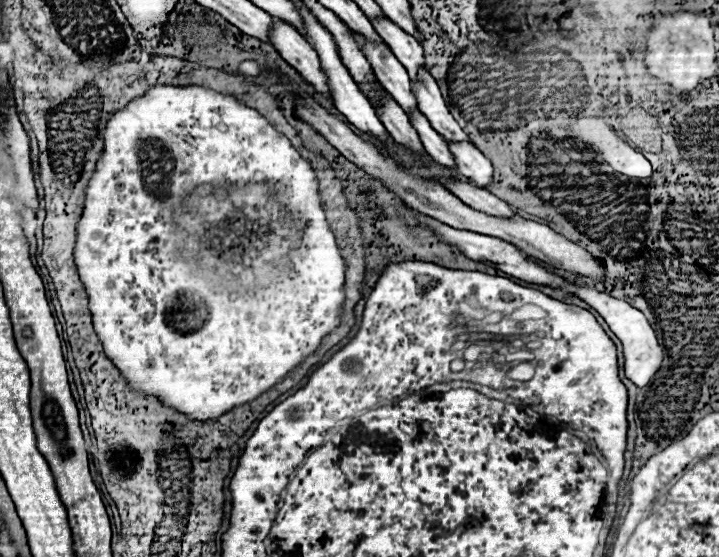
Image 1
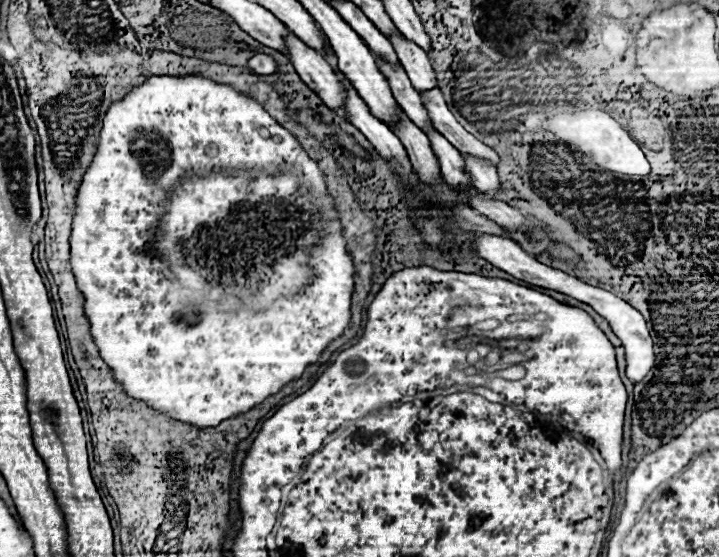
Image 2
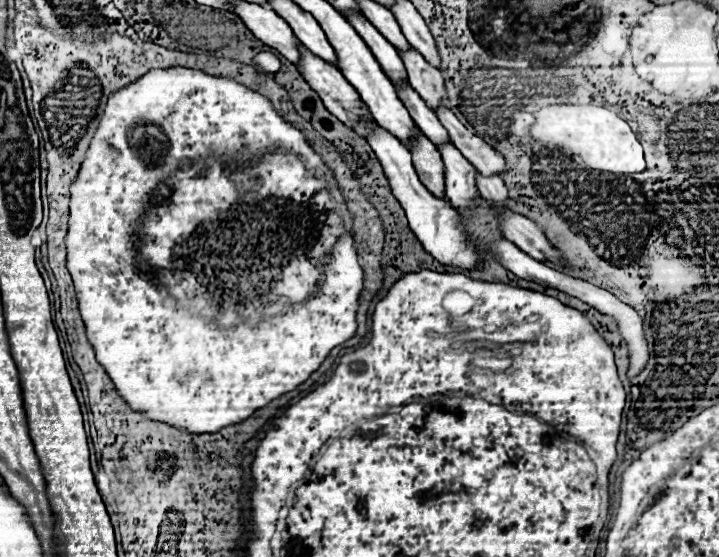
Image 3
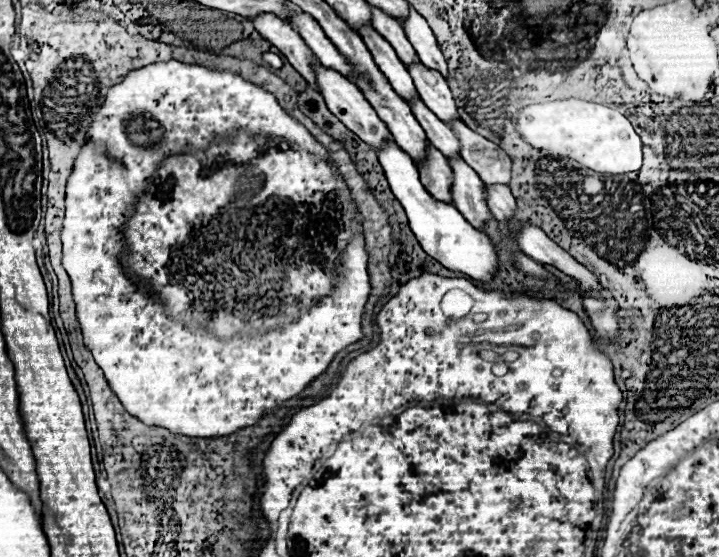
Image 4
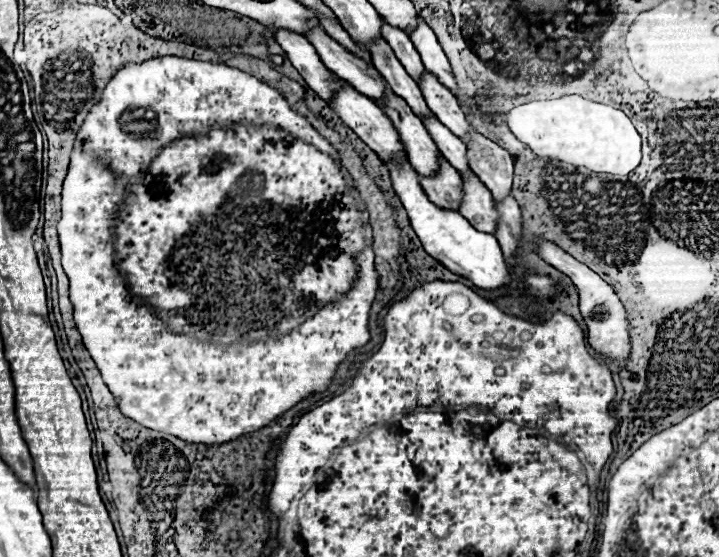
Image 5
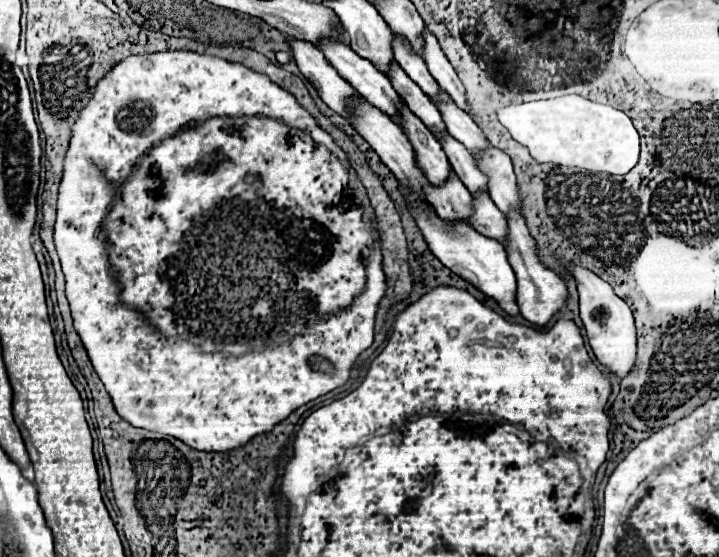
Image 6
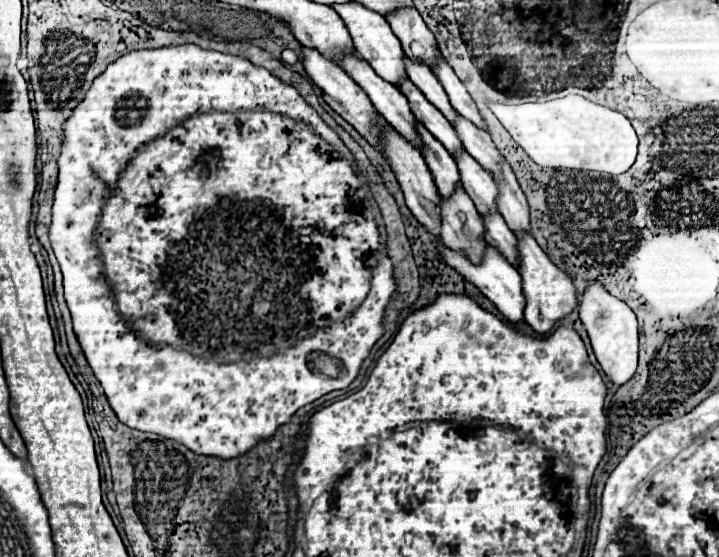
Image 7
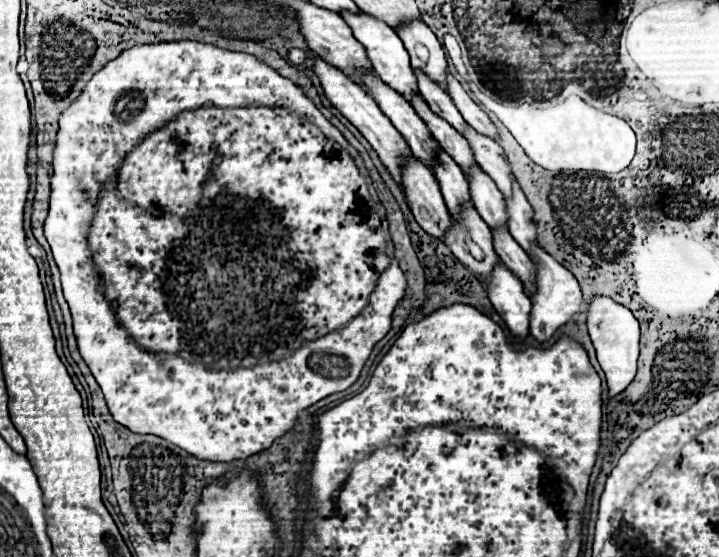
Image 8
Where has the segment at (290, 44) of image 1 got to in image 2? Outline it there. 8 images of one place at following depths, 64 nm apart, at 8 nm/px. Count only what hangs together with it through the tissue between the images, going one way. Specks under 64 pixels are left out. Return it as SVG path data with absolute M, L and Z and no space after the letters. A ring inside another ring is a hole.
M288 32L284 36L284 44L298 76L324 100L326 106L330 106L338 116L346 118L346 112L342 110L342 98L346 92L342 90L342 84L338 82L338 76L326 58L306 46L294 32Z

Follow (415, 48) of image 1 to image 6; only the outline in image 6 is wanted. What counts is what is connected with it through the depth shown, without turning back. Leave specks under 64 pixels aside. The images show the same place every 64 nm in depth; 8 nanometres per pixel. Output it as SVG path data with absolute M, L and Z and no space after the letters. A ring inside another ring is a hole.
M444 90L438 92L438 100L432 100L432 104L440 110L446 130L454 138L458 138L470 152L478 152L488 146L488 140L482 134L482 130L474 124L474 120L464 110L460 110L454 104L454 100Z

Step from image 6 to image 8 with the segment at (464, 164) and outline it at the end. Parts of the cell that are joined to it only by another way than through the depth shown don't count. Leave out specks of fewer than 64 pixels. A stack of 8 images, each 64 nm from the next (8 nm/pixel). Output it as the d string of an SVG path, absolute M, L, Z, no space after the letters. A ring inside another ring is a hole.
M478 166L468 168L464 174L468 180L472 202L474 202L476 210L480 212L480 216L486 220L486 224L492 228L494 226L506 226L504 196L496 188L494 180L486 172L482 172Z

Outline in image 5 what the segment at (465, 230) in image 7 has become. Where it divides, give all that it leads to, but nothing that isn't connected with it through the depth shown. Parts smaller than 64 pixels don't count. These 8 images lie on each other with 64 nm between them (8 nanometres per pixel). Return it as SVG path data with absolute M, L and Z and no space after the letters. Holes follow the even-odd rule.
M440 156L440 168L432 176L420 178L422 188L426 190L428 198L446 210L458 210L462 188L460 188L460 174L446 162L446 158Z

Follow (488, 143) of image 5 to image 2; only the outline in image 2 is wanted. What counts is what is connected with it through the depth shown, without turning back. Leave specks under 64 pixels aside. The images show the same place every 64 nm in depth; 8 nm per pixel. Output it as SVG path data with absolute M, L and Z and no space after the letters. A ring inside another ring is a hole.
M432 88L432 90L426 90L426 92L420 92L422 94L422 104L434 124L434 128L450 142L454 144L460 152L466 152L466 154L478 154L480 158L486 158L492 166L498 164L498 156L494 154L494 150L490 150L486 144L482 144L480 140L476 140L472 134L468 134L458 122L456 118L452 116L452 112L448 110L444 98L442 98L442 92L440 88Z

